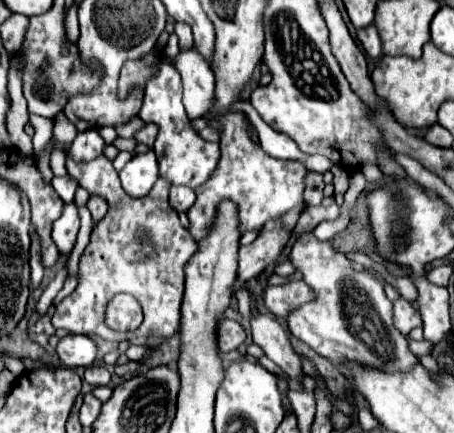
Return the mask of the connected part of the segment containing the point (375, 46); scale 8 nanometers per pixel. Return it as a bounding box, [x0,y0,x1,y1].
[358,25,382,59]

